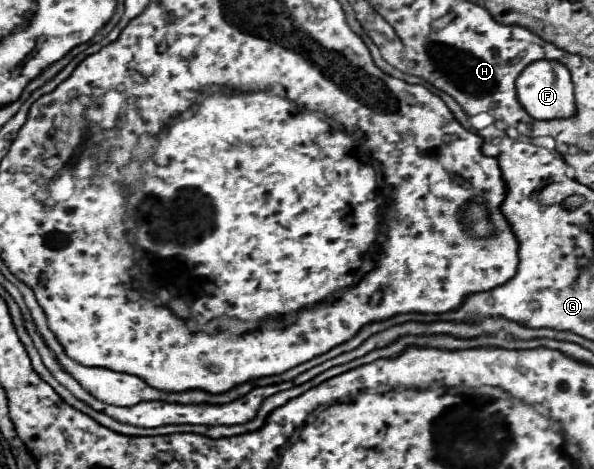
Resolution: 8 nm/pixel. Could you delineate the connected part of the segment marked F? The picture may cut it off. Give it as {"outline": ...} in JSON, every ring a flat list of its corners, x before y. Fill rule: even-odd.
{"outline":[[539,59,539,61,529,63,517,77,515,87,517,87,517,97,521,95,519,101,523,109,535,119,561,119,561,117,571,117,575,113,571,73,559,61]]}

